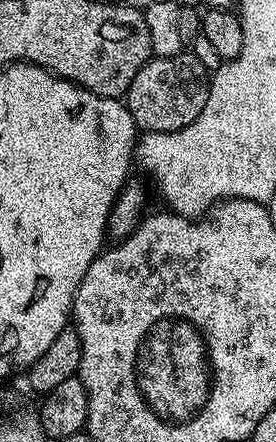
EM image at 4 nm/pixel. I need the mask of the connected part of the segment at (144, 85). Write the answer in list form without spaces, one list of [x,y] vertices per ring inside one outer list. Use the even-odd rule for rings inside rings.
[[[192,52],[167,58],[151,57],[144,68],[136,72],[136,80],[132,80],[132,84],[126,89],[124,101],[139,131],[147,134],[176,132],[192,124],[192,120],[200,116],[210,95],[211,77],[211,71],[206,70]]]

